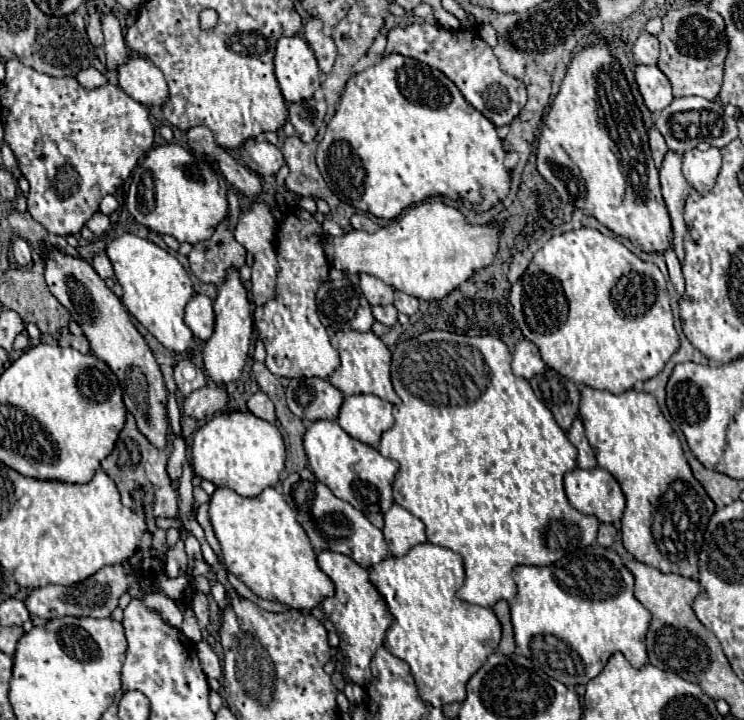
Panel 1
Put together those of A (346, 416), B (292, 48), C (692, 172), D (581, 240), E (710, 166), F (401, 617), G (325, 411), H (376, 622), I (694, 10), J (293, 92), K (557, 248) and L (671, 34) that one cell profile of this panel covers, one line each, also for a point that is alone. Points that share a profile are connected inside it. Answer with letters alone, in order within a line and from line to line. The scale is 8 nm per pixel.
A
B J
C E
D K
F
G
H
I L

